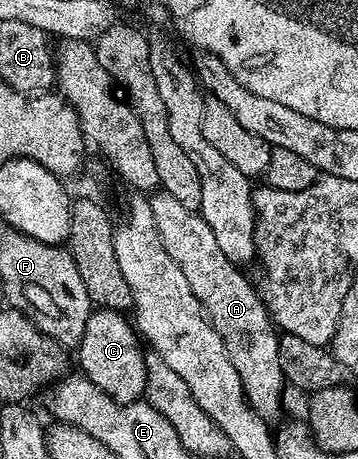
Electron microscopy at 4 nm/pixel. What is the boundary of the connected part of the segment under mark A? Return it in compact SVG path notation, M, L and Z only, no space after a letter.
M161 188L150 195L149 201L153 208L153 224L157 224L161 244L165 244L165 252L173 256L185 280L189 280L193 296L197 296L217 336L221 336L225 352L229 352L229 360L233 360L233 368L237 368L237 376L241 376L243 395L247 397L248 404L264 420L277 417L285 387L279 359L279 334L256 283L251 283L239 271L242 269L230 262L225 252L221 252L217 236L213 236L213 228L209 228L202 214L184 208L174 196L169 196L169 192Z

